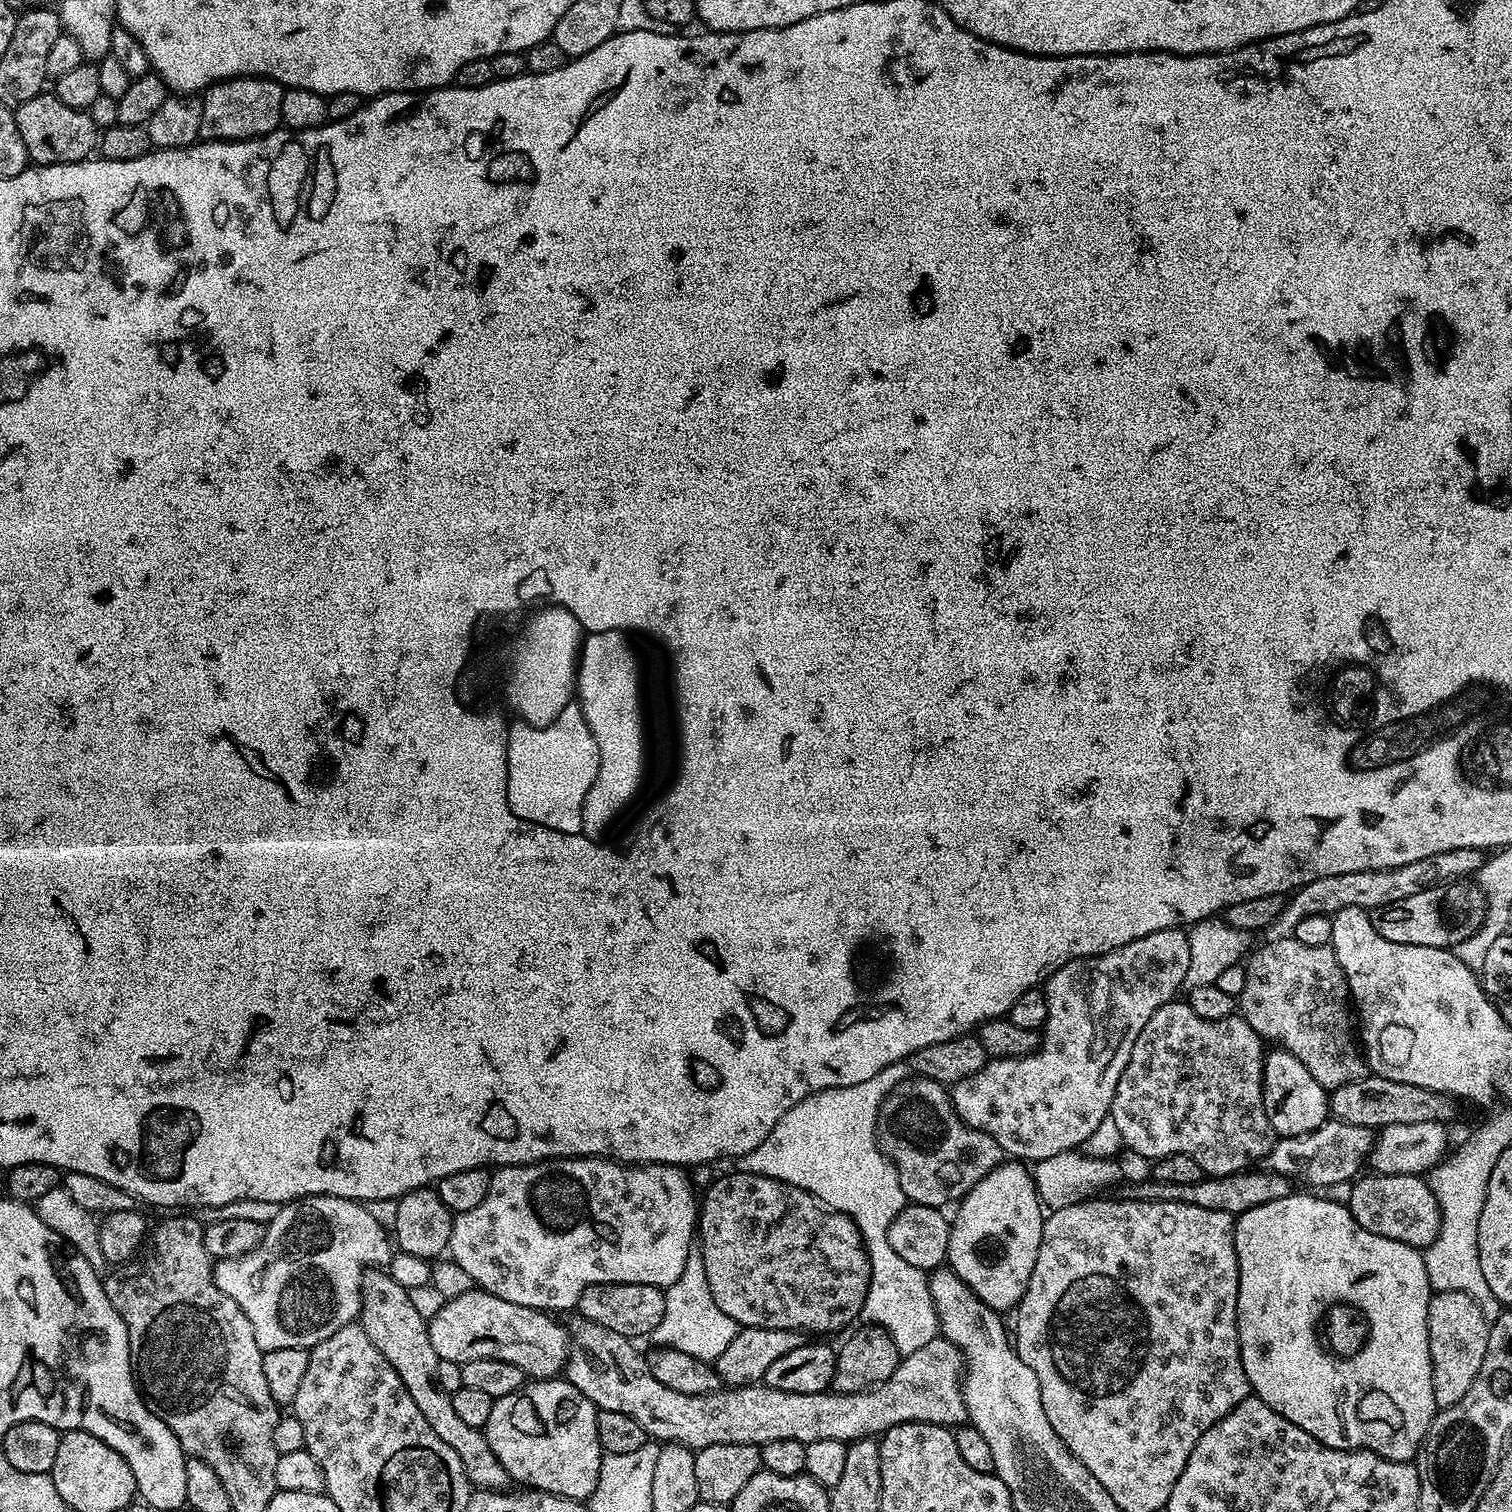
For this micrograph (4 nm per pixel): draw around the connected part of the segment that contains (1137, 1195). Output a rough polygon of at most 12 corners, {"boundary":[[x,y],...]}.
{"boundary":[[1245,1170],[1190,1186],[1146,1179],[1129,1200],[1181,1200],[1239,1218],[1293,1195],[1277,1172]]}

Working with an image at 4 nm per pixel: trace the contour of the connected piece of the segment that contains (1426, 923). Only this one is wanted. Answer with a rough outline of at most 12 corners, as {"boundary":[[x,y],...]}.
{"boundary":[[1457,878],[1371,909],[1386,942],[1455,949],[1484,925]]}

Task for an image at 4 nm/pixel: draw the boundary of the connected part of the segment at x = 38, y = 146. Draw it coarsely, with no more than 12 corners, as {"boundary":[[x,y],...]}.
{"boundary":[[45,90],[14,115],[33,165],[73,164],[102,132]]}

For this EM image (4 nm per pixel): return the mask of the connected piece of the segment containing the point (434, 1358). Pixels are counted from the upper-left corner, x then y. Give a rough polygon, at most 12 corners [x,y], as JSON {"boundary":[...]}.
{"boundary":[[365,1271],[360,1327],[473,1489],[510,1481],[483,1431],[454,1410],[408,1289]]}

